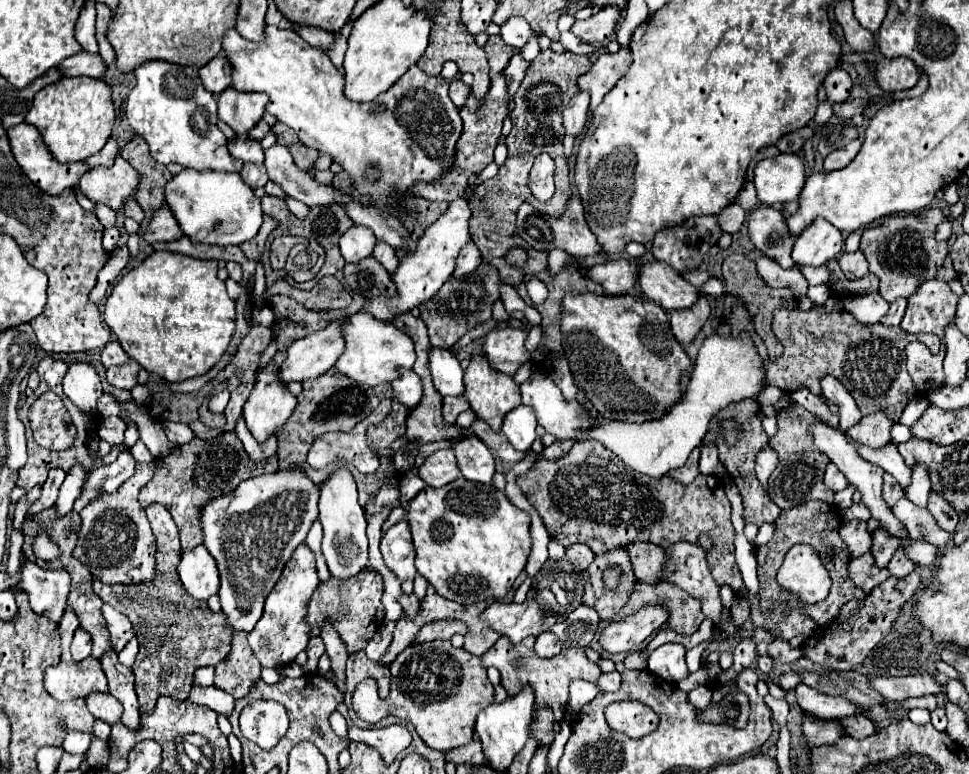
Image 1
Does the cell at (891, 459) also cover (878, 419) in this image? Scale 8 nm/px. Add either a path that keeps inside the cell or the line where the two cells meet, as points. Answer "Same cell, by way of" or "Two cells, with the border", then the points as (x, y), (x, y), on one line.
Two cells, with the border (850, 441), (858, 442), (858, 445), (865, 445), (874, 449), (881, 449), (883, 446), (886, 446), (888, 443), (890, 443)

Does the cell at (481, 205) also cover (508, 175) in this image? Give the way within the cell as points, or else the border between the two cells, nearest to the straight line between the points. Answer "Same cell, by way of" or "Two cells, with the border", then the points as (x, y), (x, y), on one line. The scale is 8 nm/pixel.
Same cell, by way of (494, 189)

